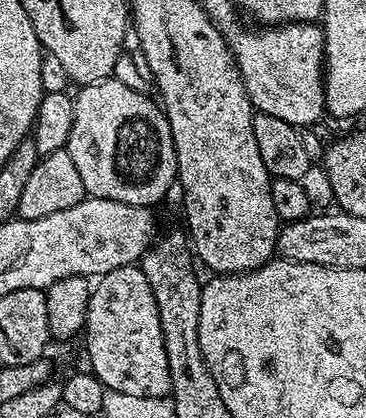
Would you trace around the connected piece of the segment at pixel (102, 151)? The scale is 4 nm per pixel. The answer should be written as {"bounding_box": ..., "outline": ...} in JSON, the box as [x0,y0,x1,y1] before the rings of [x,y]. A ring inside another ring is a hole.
{"bounding_box":[68,76,177,207],"outline":[[[110,76],[103,82],[92,82],[89,86],[80,87],[73,98],[75,108],[75,124],[71,124],[71,136],[69,137],[68,152],[71,160],[75,160],[75,168],[79,177],[83,180],[83,188],[90,198],[102,198],[103,200],[119,200],[123,204],[135,204],[136,206],[156,207],[156,202],[168,192],[174,189],[177,182],[177,157],[175,156],[175,144],[171,136],[171,124],[169,117],[165,115],[164,109],[156,101],[152,102],[145,94],[140,94],[133,86],[120,82],[117,76]]]}

